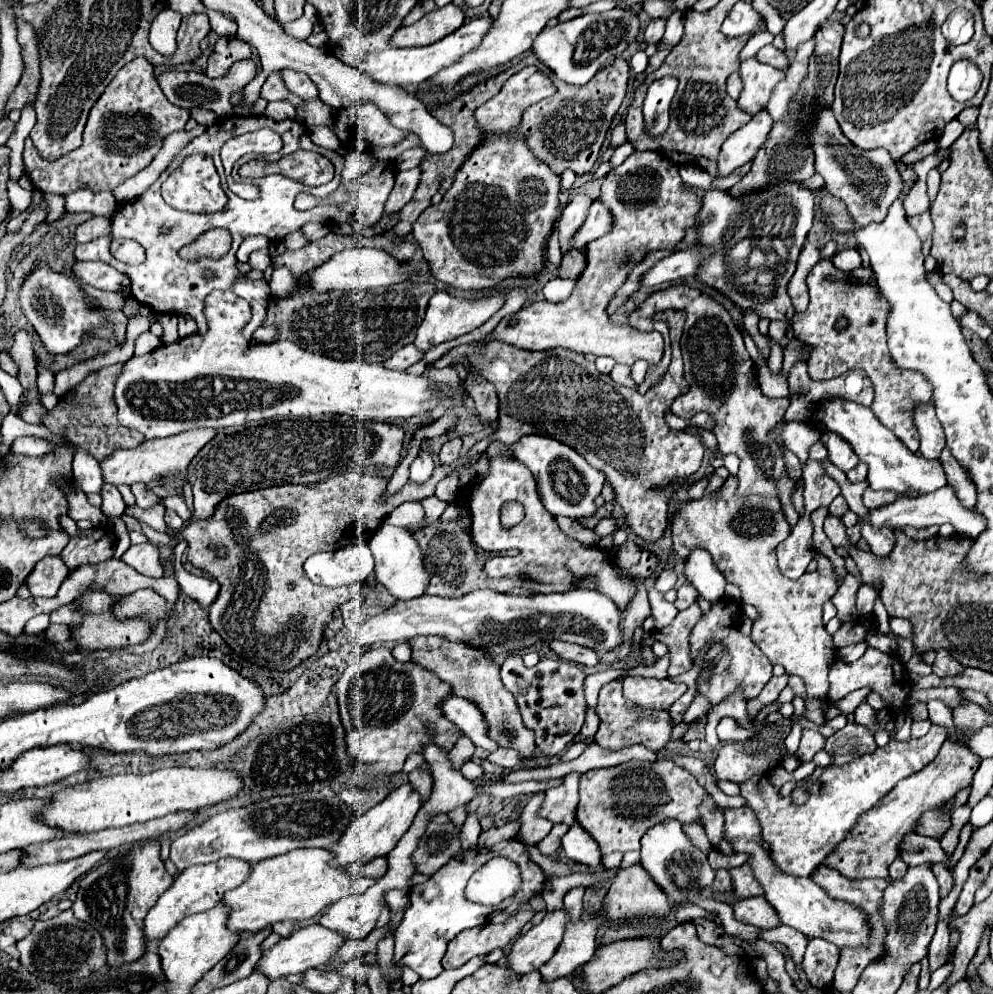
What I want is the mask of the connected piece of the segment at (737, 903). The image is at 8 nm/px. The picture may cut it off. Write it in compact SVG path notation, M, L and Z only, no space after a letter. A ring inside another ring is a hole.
M749 896L749 900L731 900L729 904L735 912L735 918L745 924L757 928L775 928L781 924L775 908L763 900L763 896Z

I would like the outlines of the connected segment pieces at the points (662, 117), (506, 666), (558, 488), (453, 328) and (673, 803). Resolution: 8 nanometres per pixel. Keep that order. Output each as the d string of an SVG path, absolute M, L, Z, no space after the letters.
M663 76L649 86L643 106L645 132L649 132L649 136L661 136L661 132L665 132L665 128L669 126L671 100L675 96L675 90L677 78L673 76Z
M513 652L501 666L501 680L505 688L515 696L523 722L535 732L537 748L543 756L557 756L579 734L585 720L583 678L585 670L575 662L543 658L534 667L527 668L521 654Z
M523 436L519 442L511 446L511 454L517 456L519 462L523 462L537 480L537 492L543 502L543 506L553 516L569 516L569 518L589 518L595 514L597 506L593 504L595 496L601 494L605 474L601 474L597 468L589 466L581 454L577 454L573 448L545 436Z
M505 288L505 290L499 290L497 294L493 296L487 296L487 298L477 298L477 300L465 300L465 298L459 298L455 294L449 294L449 292L443 292L443 290L437 290L431 300L429 300L429 308L427 308L427 314L417 330L417 336L413 340L413 344L417 344L419 350L429 350L431 346L439 344L439 342L445 342L445 340L451 340L451 338L457 338L461 334L467 334L475 328L479 328L481 324L485 324L503 304L505 304L505 298L509 296L511 288Z
M657 760L657 762L623 762L611 768L595 768L585 774L581 774L581 802L577 806L577 822L593 836L593 840L599 844L599 850L603 856L611 852L629 852L629 850L639 850L639 840L641 836L653 828L653 824L661 824L665 820L677 820L683 826L685 824L701 824L701 800L705 800L707 790L697 782L697 778L677 766L671 760Z

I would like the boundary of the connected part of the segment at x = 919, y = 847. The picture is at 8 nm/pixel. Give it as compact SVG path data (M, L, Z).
M907 834L901 842L901 860L909 866L919 866L927 862L943 862L949 864L951 856L941 848L937 838Z

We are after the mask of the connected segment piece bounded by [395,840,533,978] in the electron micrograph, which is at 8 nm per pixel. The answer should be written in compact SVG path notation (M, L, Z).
M509 840L509 842L495 844L493 848L467 850L463 854L463 858L453 858L439 872L435 872L427 882L413 886L409 890L411 906L405 910L405 916L395 930L395 964L397 966L409 964L421 978L435 978L443 972L441 960L445 956L445 948L447 948L447 942L451 938L455 938L461 930L487 924L497 912L511 912L513 914L517 910L513 904L515 898L507 898L497 908L489 908L489 906L483 906L483 904L477 904L477 902L471 902L465 898L467 880L471 878L471 874L477 868L481 868L481 864L485 864L493 856L511 856L511 858L517 856L517 862L523 870L533 868L529 858L527 858L529 854L527 854L525 844L519 844L517 840Z

